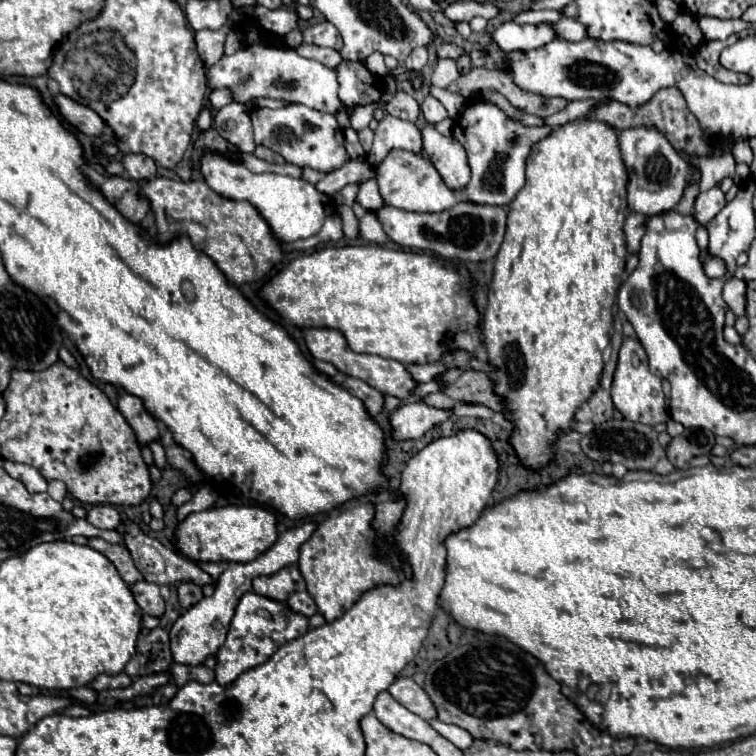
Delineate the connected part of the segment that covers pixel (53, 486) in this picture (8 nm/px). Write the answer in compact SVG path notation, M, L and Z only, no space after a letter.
M51 480L51 482L47 484L47 492L49 492L49 496L51 496L53 500L61 502L61 500L67 496L67 486L65 486L61 480Z

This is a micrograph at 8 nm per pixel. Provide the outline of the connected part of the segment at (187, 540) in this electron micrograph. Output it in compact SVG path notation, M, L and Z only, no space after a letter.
M223 506L195 512L177 526L175 534L177 550L197 562L251 562L279 538L277 518L261 506Z

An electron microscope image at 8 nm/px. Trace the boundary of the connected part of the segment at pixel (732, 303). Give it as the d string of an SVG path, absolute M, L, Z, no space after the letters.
M729 278L723 286L723 300L737 314L745 314L745 282L739 278Z

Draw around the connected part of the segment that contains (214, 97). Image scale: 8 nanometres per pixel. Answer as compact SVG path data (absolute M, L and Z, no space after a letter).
M219 88L219 90L213 90L211 94L209 94L209 104L213 106L213 108L223 108L223 106L227 106L227 104L231 104L233 100L231 100L231 92L227 92L227 88Z

